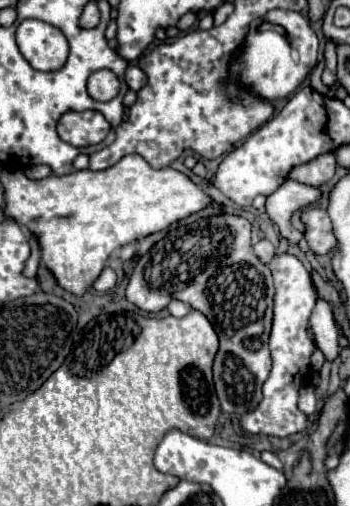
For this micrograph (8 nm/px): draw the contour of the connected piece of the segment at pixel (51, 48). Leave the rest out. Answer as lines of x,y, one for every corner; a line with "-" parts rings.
24,20
16,30
16,42
22,56
40,72
60,70
66,64
66,38
52,24

